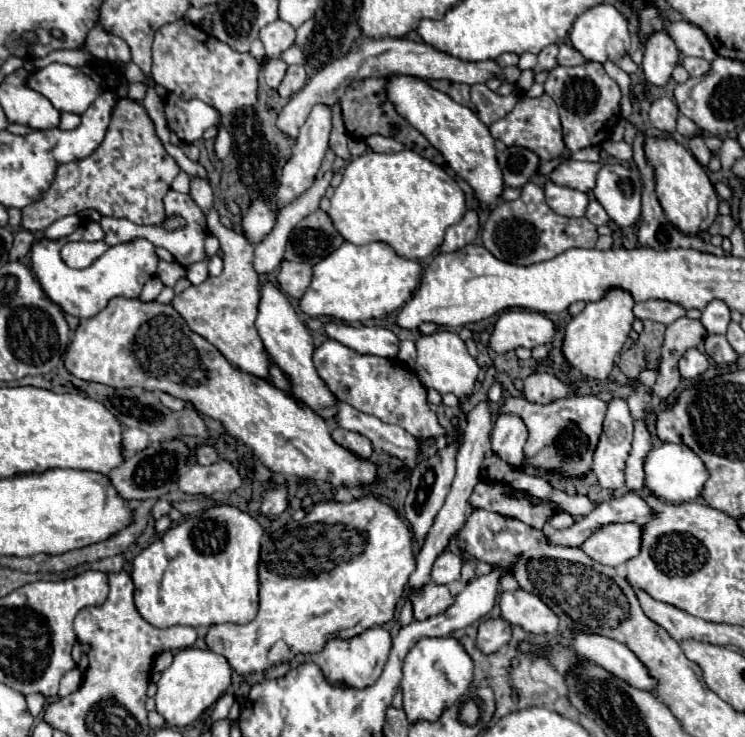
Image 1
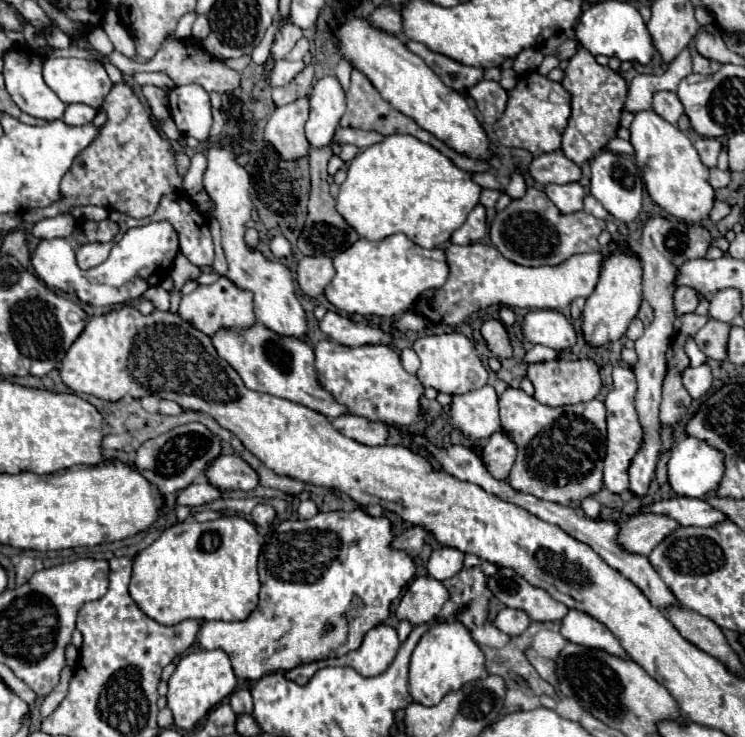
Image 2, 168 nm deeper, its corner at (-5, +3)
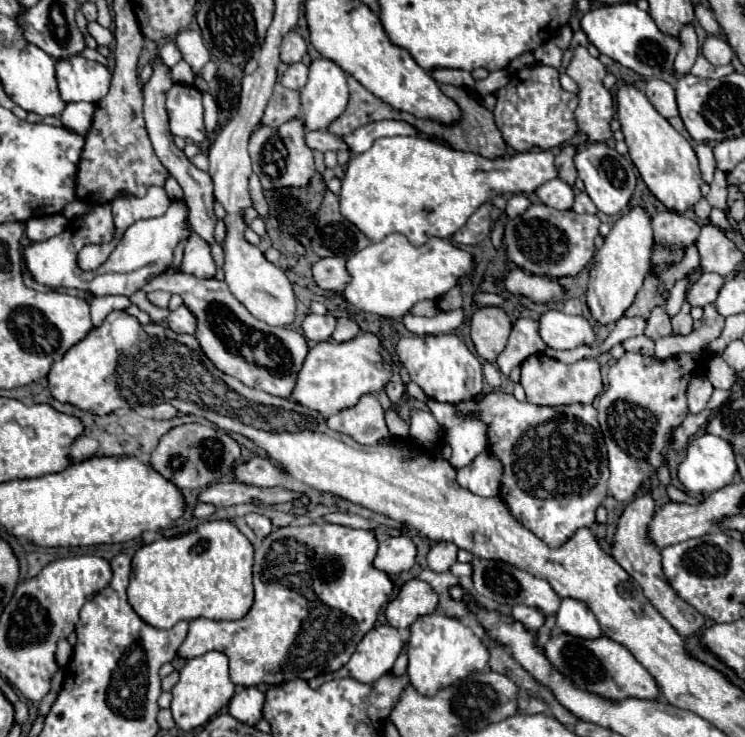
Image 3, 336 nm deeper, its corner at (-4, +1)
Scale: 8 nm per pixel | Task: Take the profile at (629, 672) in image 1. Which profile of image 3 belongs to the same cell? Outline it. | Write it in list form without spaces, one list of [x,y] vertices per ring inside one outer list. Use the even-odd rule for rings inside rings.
[[[565,597],[561,599],[561,607],[557,611],[557,627],[563,633],[583,637],[583,639],[597,639],[601,637],[601,627],[591,613],[591,609],[577,599]]]

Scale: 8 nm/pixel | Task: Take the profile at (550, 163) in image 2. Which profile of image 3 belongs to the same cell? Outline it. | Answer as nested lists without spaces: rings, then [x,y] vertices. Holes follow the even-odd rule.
[[[381,137],[373,147],[361,155],[349,159],[339,203],[341,213],[353,221],[371,241],[381,241],[389,233],[403,233],[411,245],[419,247],[427,243],[429,237],[449,239],[457,229],[465,225],[469,215],[483,203],[497,195],[517,195],[531,193],[539,185],[557,177],[553,151],[523,151],[513,157],[487,159],[477,153],[465,153],[451,149],[445,143],[421,139],[421,137]]]

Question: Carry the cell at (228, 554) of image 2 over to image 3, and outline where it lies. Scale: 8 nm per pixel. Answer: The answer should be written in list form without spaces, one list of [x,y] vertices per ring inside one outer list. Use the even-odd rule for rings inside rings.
[[[207,521],[199,523],[195,531],[159,539],[143,545],[133,555],[131,581],[127,597],[135,613],[155,629],[171,629],[177,621],[193,621],[197,617],[233,621],[241,619],[253,605],[253,545],[231,521]]]

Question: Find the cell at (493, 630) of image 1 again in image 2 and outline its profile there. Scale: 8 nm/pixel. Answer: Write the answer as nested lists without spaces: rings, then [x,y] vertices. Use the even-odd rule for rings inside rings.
[[[502,609],[496,619],[492,621],[494,627],[498,627],[502,633],[510,635],[510,637],[516,637],[520,635],[528,625],[530,625],[530,619],[524,611],[518,611],[518,609]]]

